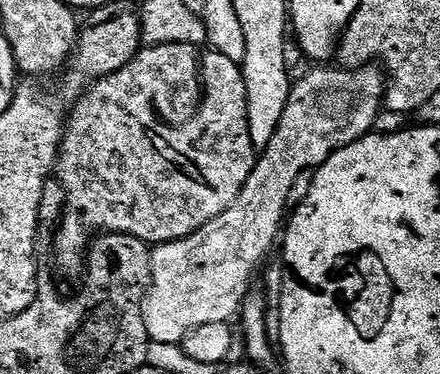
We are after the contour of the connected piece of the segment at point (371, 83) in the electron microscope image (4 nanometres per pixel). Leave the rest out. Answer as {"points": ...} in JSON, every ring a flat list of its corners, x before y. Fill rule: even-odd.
{"points":[[372,63,358,69,328,68,332,67,312,67,301,81,293,84,278,131,274,131,274,139,270,139,268,146,257,156,254,171,250,171,250,179,246,179,236,202,226,207,222,215,210,219,210,223,194,231,194,235,167,241,165,245,152,249,152,284,144,299,144,322,149,342,180,345,192,329,206,323,231,322,239,314,244,298,250,292,248,284,252,281,252,272,257,268,256,273,261,268,262,262,272,253,272,244,275,241,277,244,285,228,286,214,290,209,290,187,294,187,294,179,305,171,315,170,331,153,354,143,359,137,367,137,377,128,376,116,380,109,382,113,386,92,385,70]]}

